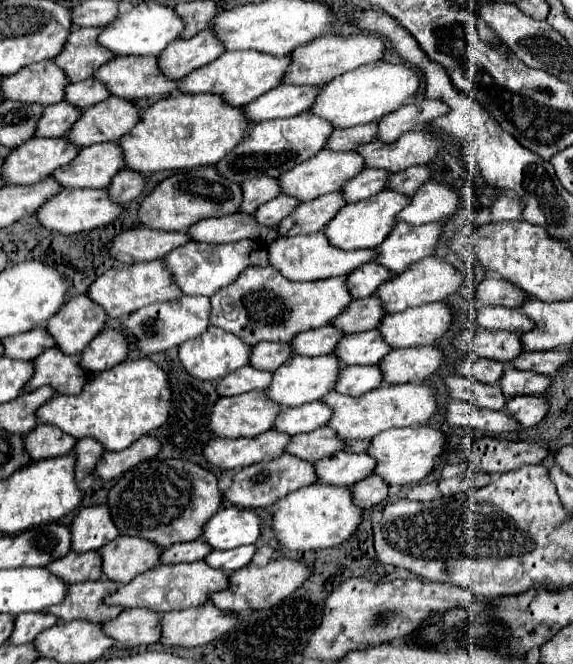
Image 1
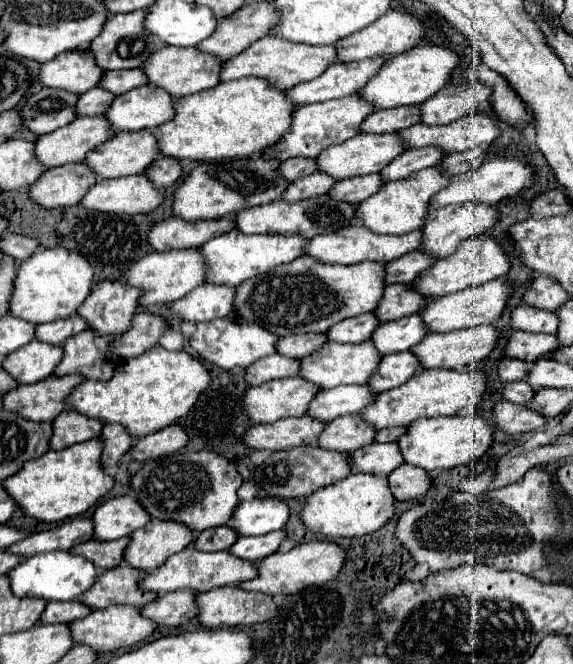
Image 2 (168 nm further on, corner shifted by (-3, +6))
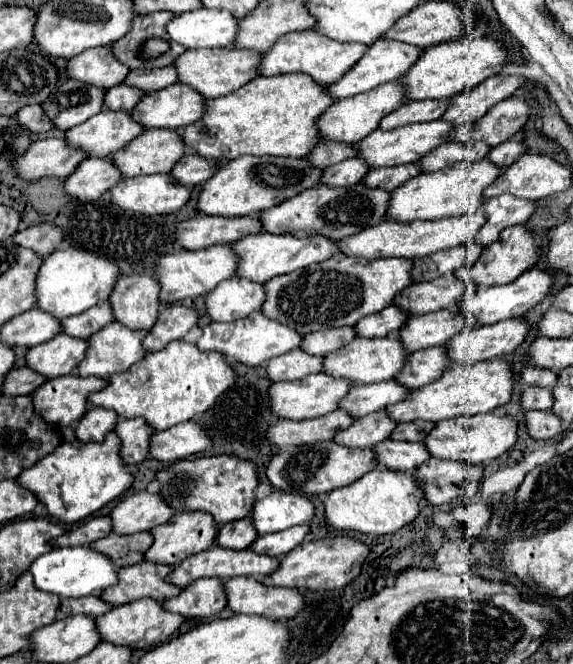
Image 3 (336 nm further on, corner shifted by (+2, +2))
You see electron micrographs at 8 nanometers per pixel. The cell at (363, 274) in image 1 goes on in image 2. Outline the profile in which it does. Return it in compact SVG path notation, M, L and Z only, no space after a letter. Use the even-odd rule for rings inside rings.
M415 251L415 253L407 253L391 263L387 263L387 283L413 283L419 273L423 273L425 269L429 269L437 259L433 255Z

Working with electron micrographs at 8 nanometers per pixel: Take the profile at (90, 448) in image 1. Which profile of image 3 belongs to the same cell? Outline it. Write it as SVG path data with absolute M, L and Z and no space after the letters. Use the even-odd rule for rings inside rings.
M140 417L120 419L114 433L118 433L122 441L120 457L126 465L136 465L148 457L148 443L152 429L146 425L146 421L142 421Z

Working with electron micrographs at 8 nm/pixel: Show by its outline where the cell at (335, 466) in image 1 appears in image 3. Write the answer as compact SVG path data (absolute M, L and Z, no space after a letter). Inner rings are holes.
M386 439L372 447L378 467L388 467L394 471L412 473L420 463L428 461L430 455L422 443L406 443Z

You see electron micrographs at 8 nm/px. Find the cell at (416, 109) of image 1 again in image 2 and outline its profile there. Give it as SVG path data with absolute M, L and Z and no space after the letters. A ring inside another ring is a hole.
M459 83L443 87L435 97L427 99L423 109L423 123L447 125L469 113L475 113L487 105L491 87L481 83Z

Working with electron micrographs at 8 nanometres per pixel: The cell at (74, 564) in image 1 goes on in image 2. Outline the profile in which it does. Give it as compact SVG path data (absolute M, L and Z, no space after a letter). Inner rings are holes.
M123 537L123 539L117 539L117 541L91 539L91 541L75 545L75 549L71 549L71 551L91 559L99 569L103 569L103 567L113 569L113 567L123 563L123 553L125 553L129 541L131 541L129 537ZM119 549L121 549L121 561L119 561Z

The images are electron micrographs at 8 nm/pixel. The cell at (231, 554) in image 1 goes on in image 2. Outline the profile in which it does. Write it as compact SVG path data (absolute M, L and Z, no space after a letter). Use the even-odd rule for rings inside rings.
M283 529L261 535L261 537L239 537L237 543L229 551L235 553L237 557L243 557L243 559L259 565L261 559L265 559L267 555L271 555L279 549L279 545L285 537L287 537L287 533Z

